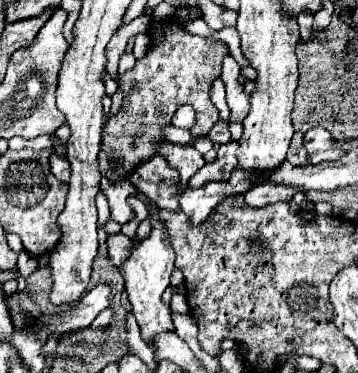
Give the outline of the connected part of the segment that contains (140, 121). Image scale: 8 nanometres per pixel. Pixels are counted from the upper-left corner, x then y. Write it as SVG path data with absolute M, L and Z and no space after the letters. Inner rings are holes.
M174 17L152 19L148 35L150 51L138 59L132 69L116 77L124 99L118 113L106 119L102 127L98 167L100 173L112 183L128 179L138 165L158 155L158 143L166 141L162 129L172 123L172 115L180 105L192 105L196 111L196 123L190 129L194 139L208 135L220 119L218 109L210 101L210 87L214 79L220 77L222 61L230 55L230 49L224 43L212 43L210 39L190 35Z

